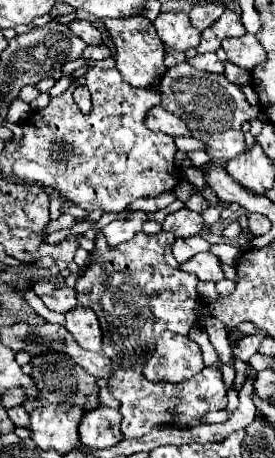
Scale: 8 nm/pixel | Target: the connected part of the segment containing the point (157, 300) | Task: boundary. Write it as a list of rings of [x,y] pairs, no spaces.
[[[139,232],[139,234],[135,234],[135,238],[131,238],[131,242],[123,242],[119,246],[111,248],[111,246],[107,246],[105,238],[101,238],[101,234],[97,234],[93,262],[91,262],[89,270],[81,274],[81,278],[75,286],[79,304],[85,308],[91,308],[97,314],[97,318],[101,322],[101,330],[103,330],[103,352],[107,354],[107,358],[111,358],[111,366],[115,366],[115,374],[111,374],[111,378],[107,378],[107,384],[109,384],[111,396],[121,402],[119,410],[123,414],[123,422],[121,422],[123,438],[139,438],[139,436],[145,436],[147,432],[151,432],[153,428],[167,426],[167,424],[181,426],[181,428],[195,428],[203,422],[205,414],[227,406],[227,390],[225,390],[221,370],[217,370],[213,366],[205,366],[197,376],[193,376],[181,384],[155,384],[155,382],[149,382],[147,378],[143,378],[143,362],[155,350],[155,338],[159,338],[159,334],[163,334],[163,330],[171,330],[175,334],[187,336],[199,318],[201,298],[195,288],[199,280],[195,278],[195,274],[175,270],[165,262],[165,246],[171,246],[173,242],[175,242],[175,238],[167,232],[159,232],[153,236]]]

